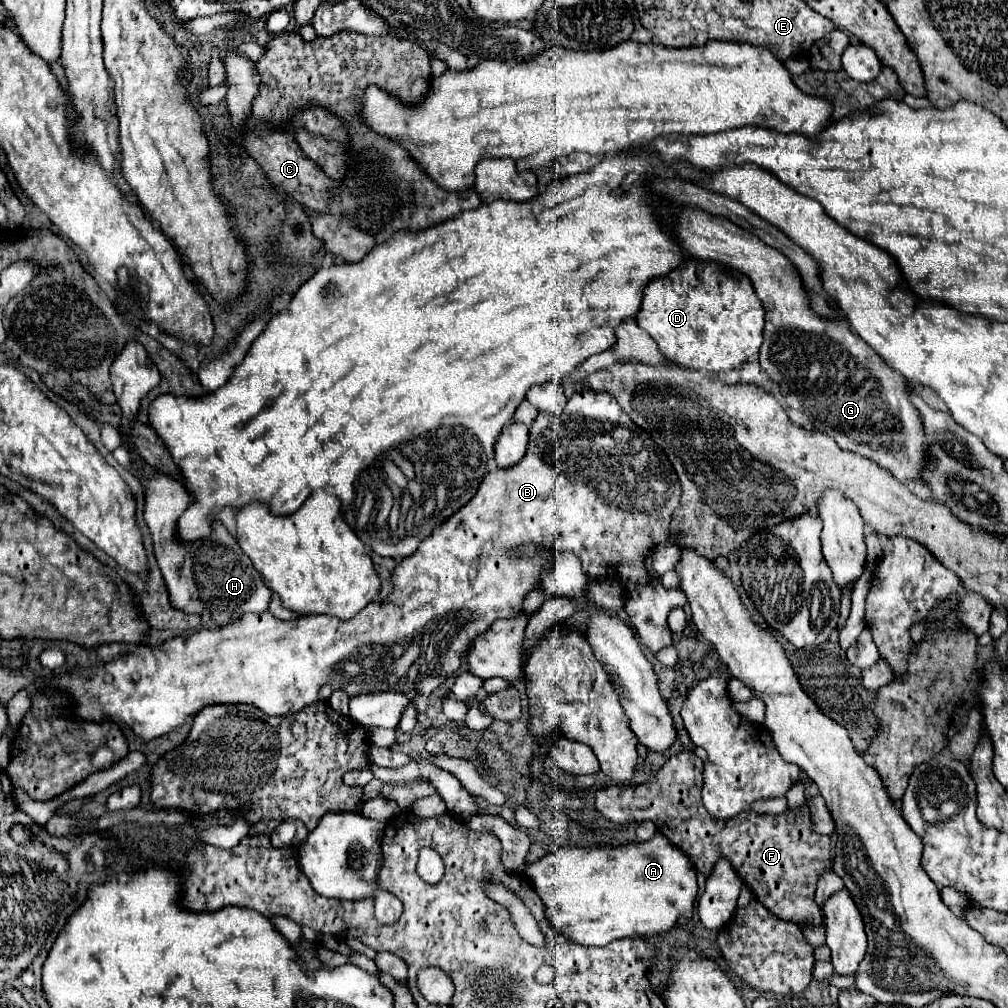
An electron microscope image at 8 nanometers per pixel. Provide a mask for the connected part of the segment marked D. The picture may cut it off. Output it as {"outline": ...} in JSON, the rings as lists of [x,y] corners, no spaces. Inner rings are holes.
{"outline":[[[687,259],[669,275],[655,277],[643,289],[643,301],[635,315],[637,325],[651,335],[659,351],[675,365],[723,373],[737,369],[763,341],[763,305],[745,275],[723,271],[721,265]]]}

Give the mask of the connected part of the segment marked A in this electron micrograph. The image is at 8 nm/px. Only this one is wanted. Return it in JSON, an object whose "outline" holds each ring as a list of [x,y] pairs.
{"outline":[[[657,833],[645,843],[629,845],[562,845],[548,852],[535,863],[525,865],[523,875],[531,881],[537,895],[547,905],[547,915],[555,931],[563,933],[573,943],[605,947],[613,939],[625,937],[653,937],[667,933],[677,925],[681,917],[691,919],[697,899],[697,879],[693,865],[685,853],[681,853],[671,841]]]}

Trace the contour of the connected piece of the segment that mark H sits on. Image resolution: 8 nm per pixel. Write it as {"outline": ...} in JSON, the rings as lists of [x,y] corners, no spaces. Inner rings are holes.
{"outline":[[[163,473],[145,479],[145,523],[153,537],[153,551],[169,591],[169,603],[183,613],[203,615],[207,611],[219,625],[235,623],[245,613],[267,611],[271,591],[221,523],[213,525],[213,533],[207,539],[199,539],[191,545],[175,541],[177,519],[173,517],[179,517],[179,513],[175,515],[177,509],[173,501],[191,501],[191,495],[187,495],[179,481]]]}

